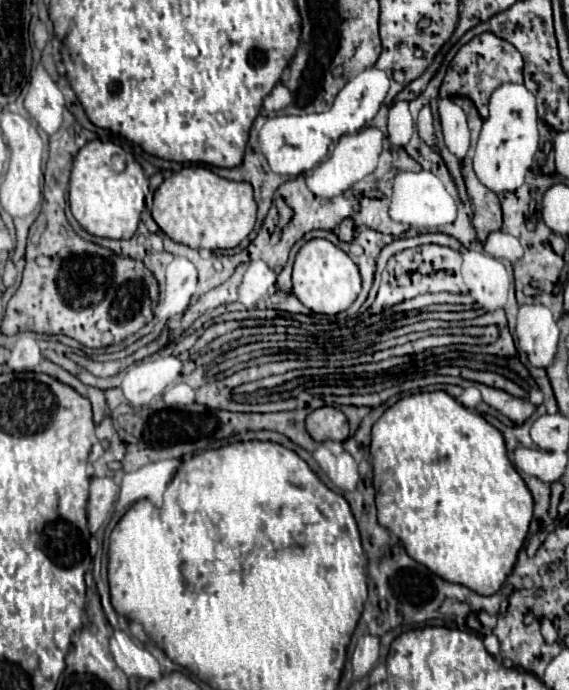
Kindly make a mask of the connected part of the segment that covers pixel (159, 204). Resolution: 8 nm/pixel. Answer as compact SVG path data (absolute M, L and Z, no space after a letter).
M188 166L158 186L158 198L154 192L152 218L166 236L190 248L236 248L256 224L257 204L248 182L220 178L204 166Z

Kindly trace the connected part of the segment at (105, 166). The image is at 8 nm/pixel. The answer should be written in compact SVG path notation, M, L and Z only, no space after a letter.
M92 140L86 146L82 146L80 152L74 156L70 190L68 190L72 216L92 236L104 236L116 240L132 238L138 228L140 214L144 210L146 182L148 180L142 172L142 166L134 160L132 154L126 154L114 142Z

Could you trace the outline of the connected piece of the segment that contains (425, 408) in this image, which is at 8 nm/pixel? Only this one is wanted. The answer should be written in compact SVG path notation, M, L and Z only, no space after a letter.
M436 390L436 392L422 392L422 394L406 396L406 398L398 400L392 408L388 408L372 428L370 452L372 452L374 490L376 490L376 508L378 508L380 526L384 526L388 532L392 532L400 538L400 542L404 544L410 558L428 566L428 570L432 570L440 578L444 578L448 582L462 584L462 586L466 586L466 588L470 588L482 596L496 594L516 564L516 558L518 558L518 552L520 552L524 538L528 534L528 526L530 526L532 510L534 510L534 500L532 500L530 490L526 488L522 476L516 472L516 468L508 460L504 436L494 426L490 426L478 412L464 408L460 402L456 402L446 392Z

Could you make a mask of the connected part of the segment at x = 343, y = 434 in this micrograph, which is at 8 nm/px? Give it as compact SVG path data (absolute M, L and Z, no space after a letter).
M324 406L306 416L306 430L316 442L344 442L348 438L348 420L338 408Z

